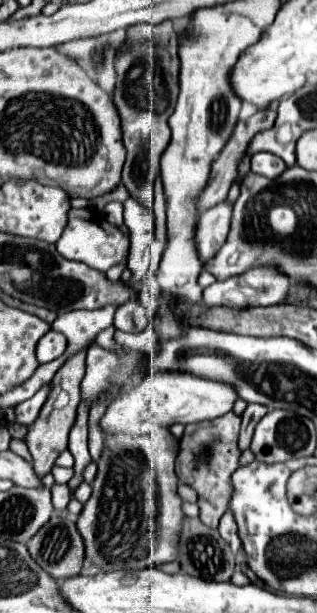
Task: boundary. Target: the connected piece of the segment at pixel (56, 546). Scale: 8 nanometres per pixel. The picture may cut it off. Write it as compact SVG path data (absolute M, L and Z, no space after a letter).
M50 517L46 525L26 543L32 559L54 579L80 575L84 541L76 525L64 517Z

